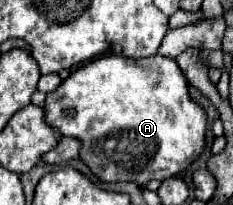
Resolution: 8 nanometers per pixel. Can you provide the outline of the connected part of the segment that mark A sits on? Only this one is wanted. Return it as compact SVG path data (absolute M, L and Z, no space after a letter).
M160 54L144 60L130 60L124 56L104 56L90 60L76 72L72 72L52 94L46 104L48 124L58 128L62 136L74 136L82 140L80 158L84 164L106 182L136 182L146 186L150 180L166 180L178 176L206 148L206 110L192 100L188 80L176 60Z

